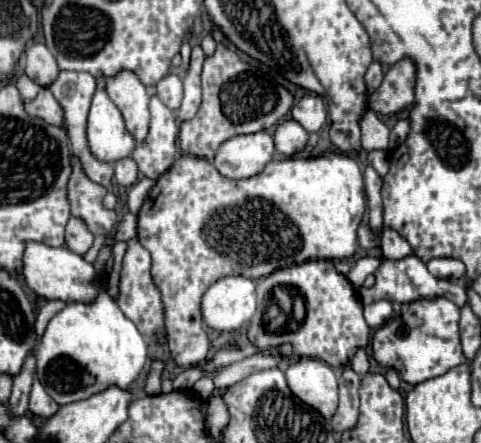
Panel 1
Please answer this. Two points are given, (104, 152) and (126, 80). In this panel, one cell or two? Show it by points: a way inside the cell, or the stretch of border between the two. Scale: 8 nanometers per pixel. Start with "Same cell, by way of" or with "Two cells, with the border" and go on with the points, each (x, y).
Two cells, with the border (102, 86), (111, 98), (111, 101), (115, 103), (123, 114), (125, 125), (133, 134), (137, 145)

